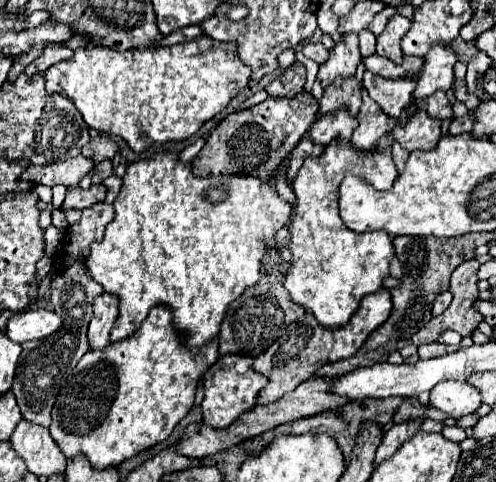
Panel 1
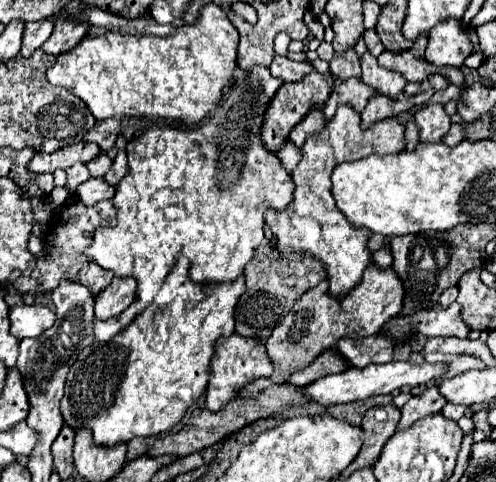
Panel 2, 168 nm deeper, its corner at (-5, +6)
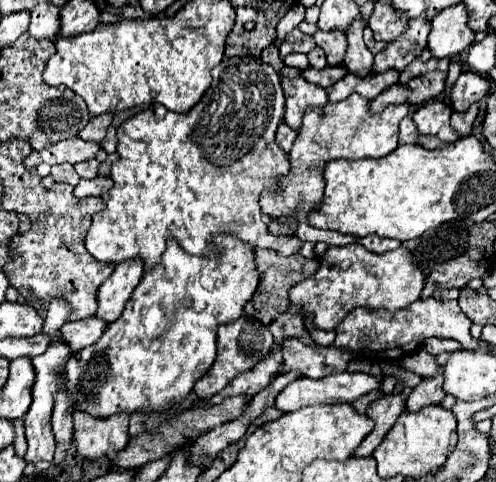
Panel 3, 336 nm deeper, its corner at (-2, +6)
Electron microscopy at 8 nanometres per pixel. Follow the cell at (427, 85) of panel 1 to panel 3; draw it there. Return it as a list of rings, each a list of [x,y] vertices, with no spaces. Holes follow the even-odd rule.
[[[464,2],[438,12],[432,18],[432,32],[428,36],[428,48],[434,58],[446,58],[462,54],[474,42],[474,30],[468,26],[468,12]]]

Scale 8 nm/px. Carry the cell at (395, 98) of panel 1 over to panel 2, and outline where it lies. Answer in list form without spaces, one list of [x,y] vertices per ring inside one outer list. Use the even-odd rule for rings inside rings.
[[[369,52],[361,56],[361,80],[375,88],[379,94],[383,96],[391,96],[393,100],[403,92],[403,88],[407,86],[407,80],[403,80],[403,76],[399,76],[399,72],[391,72],[385,70],[377,64],[377,58],[373,58]]]

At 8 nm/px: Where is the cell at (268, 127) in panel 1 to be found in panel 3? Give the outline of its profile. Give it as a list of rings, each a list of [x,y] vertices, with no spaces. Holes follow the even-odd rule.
[[[326,66],[322,70],[316,70],[316,68],[306,68],[304,70],[304,78],[312,84],[318,84],[322,88],[330,88],[334,82],[338,82],[340,78],[344,78],[348,74],[346,66]]]

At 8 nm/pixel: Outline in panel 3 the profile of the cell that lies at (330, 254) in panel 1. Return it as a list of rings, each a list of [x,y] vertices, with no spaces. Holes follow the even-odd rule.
[[[350,94],[346,100],[336,102],[336,104],[326,104],[326,106],[316,106],[316,108],[306,108],[304,118],[302,118],[302,126],[298,130],[298,136],[294,140],[294,148],[290,150],[290,172],[288,176],[280,178],[280,192],[278,194],[270,194],[264,192],[260,198],[260,206],[262,212],[268,216],[276,216],[276,218],[290,218],[294,214],[298,214],[298,218],[306,218],[308,212],[318,206],[322,202],[322,192],[324,192],[324,164],[334,160],[334,158],[382,158],[386,154],[390,154],[392,150],[396,150],[398,146],[398,122],[408,114],[408,104],[400,104],[400,106],[388,106],[384,108],[380,114],[372,114],[369,110],[370,102],[360,96],[360,94]]]

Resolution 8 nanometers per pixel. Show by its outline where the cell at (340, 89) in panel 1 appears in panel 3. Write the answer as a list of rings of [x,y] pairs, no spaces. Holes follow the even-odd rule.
[[[318,30],[312,38],[314,38],[316,46],[324,50],[330,66],[334,66],[334,64],[340,66],[344,62],[344,52],[348,46],[344,32],[322,32],[322,30]]]

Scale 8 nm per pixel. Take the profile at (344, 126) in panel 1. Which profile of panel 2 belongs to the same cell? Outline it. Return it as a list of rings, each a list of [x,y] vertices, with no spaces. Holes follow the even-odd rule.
[[[351,78],[351,80],[345,80],[341,82],[333,94],[329,96],[327,100],[327,108],[323,108],[323,116],[325,116],[325,122],[331,120],[331,116],[335,116],[335,108],[341,106],[341,104],[349,104],[357,110],[357,114],[363,112],[363,108],[367,106],[367,100],[375,94],[375,90],[367,84],[363,84],[361,80],[357,78]]]

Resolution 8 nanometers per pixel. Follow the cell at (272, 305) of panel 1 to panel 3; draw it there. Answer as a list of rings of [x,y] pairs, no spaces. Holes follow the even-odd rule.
[[[256,250],[256,262],[258,262],[258,270],[260,270],[260,286],[256,290],[256,294],[252,296],[252,300],[246,304],[244,308],[244,314],[250,316],[250,318],[256,318],[258,322],[262,324],[270,324],[274,318],[278,318],[290,304],[288,300],[288,290],[292,286],[296,286],[298,282],[306,280],[308,276],[312,276],[316,270],[318,270],[318,260],[308,260],[300,254],[294,254],[294,256],[280,256],[278,252],[274,250]]]

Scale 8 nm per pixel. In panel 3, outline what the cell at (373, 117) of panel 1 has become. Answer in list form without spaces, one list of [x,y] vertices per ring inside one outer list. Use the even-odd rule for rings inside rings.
[[[434,70],[434,72],[424,72],[416,78],[412,78],[406,84],[394,84],[386,88],[376,100],[372,100],[370,110],[372,112],[382,112],[388,104],[424,104],[434,100],[440,92],[446,88],[446,72]]]

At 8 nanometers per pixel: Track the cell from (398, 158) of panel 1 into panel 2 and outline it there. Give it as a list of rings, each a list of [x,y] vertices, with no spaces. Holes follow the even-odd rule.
[[[413,120],[405,124],[405,144],[407,144],[407,150],[413,150],[419,144],[419,128]]]

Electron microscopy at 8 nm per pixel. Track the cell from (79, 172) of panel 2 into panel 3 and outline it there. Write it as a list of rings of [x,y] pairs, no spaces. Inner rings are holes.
[[[72,164],[52,166],[52,178],[54,178],[54,182],[68,182],[72,186],[76,186],[80,182],[80,176],[76,176],[76,170],[72,168]]]

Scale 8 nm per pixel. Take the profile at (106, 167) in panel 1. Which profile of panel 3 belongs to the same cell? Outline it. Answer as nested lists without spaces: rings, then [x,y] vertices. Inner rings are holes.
[[[84,160],[80,164],[74,164],[74,170],[80,174],[80,178],[96,178],[98,176],[98,160]]]

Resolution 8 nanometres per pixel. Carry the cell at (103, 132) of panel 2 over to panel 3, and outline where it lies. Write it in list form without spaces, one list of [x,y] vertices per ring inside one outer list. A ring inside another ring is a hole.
[[[104,112],[100,116],[94,116],[86,126],[84,130],[80,130],[80,138],[82,140],[90,140],[90,142],[102,142],[104,136],[106,136],[106,130],[112,122],[112,112]]]

